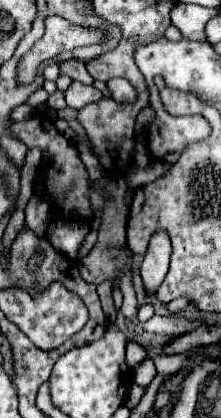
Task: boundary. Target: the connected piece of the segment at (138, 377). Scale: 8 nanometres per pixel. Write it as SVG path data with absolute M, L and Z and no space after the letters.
M146 357L140 365L134 367L134 383L136 383L136 385L148 387L150 381L154 379L154 375L156 375L156 367L154 367L154 363L152 363L148 357Z

